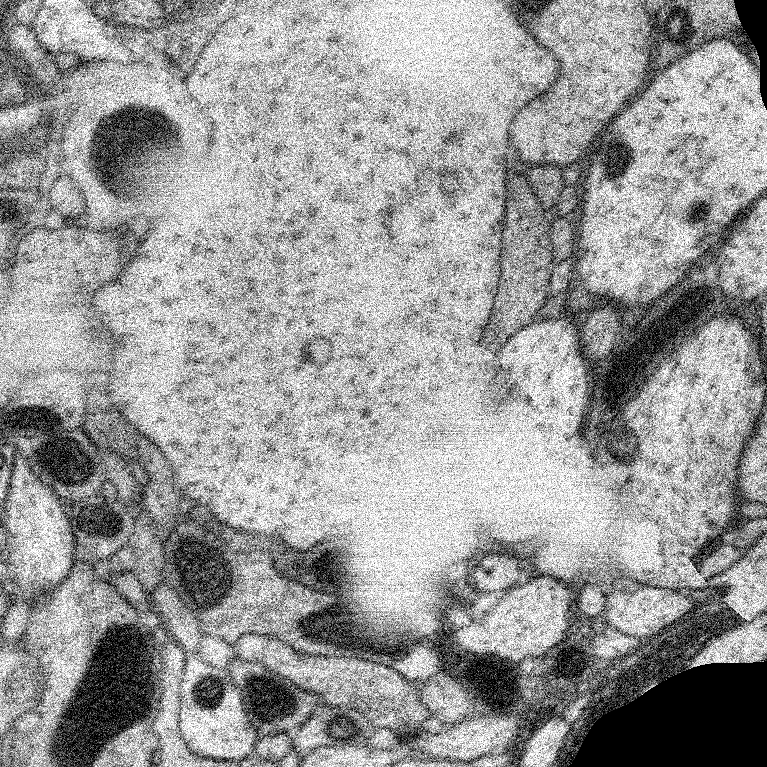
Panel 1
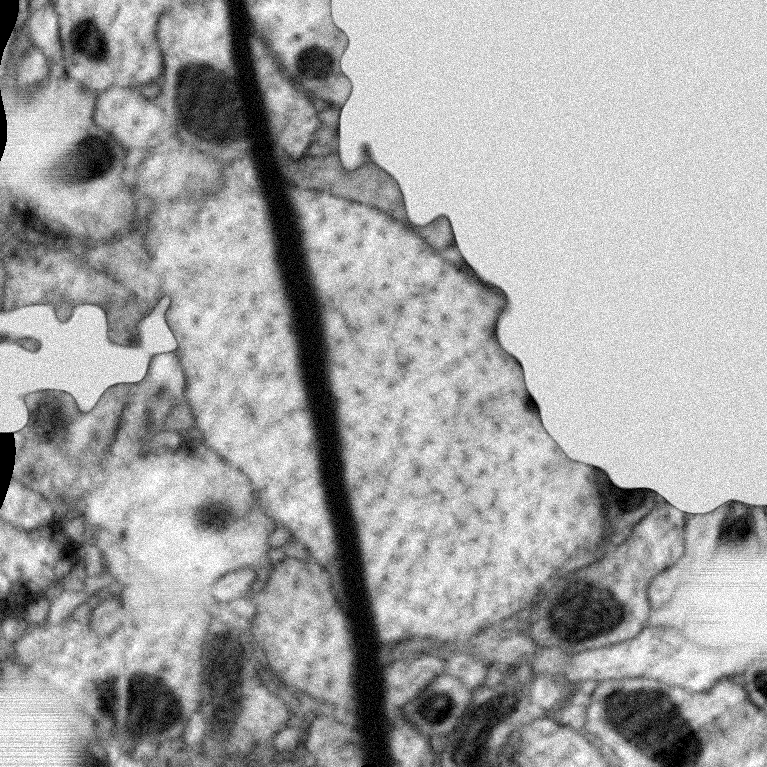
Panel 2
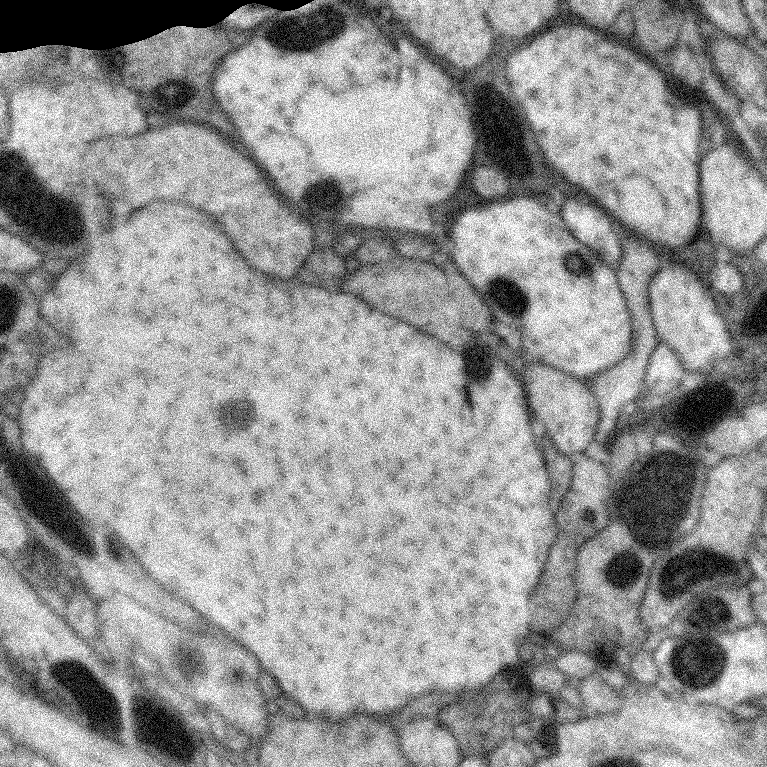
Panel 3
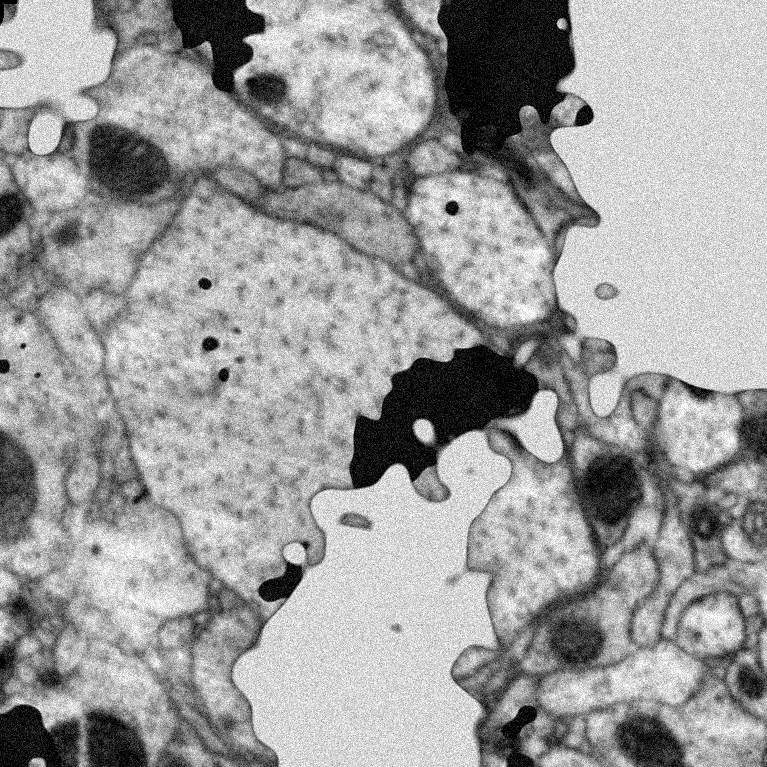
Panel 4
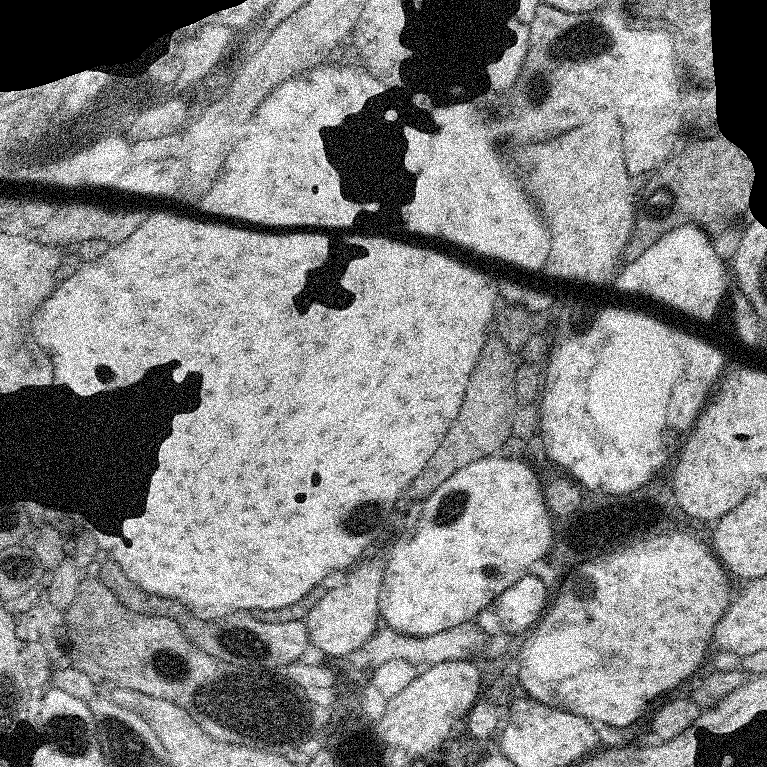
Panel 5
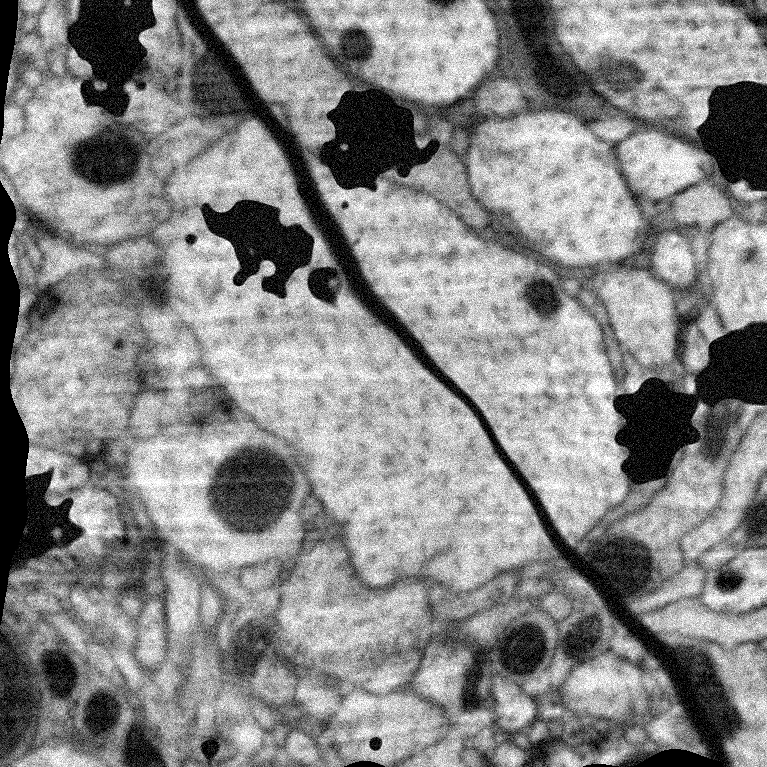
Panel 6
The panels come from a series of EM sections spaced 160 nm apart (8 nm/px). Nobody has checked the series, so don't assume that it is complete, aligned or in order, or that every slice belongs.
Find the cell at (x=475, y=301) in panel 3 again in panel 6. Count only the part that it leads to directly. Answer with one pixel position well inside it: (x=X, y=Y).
(x=440, y=173)

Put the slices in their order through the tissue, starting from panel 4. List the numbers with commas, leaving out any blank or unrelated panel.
4, 2, 6, 1, 5, 3

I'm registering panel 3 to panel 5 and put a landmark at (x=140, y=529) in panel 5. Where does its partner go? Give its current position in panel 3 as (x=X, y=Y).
(x=503, y=626)

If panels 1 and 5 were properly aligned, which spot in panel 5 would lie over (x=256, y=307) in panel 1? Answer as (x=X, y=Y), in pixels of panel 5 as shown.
(x=183, y=351)

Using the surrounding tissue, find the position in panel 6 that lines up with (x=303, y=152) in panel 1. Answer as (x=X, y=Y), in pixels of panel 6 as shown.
(x=327, y=311)

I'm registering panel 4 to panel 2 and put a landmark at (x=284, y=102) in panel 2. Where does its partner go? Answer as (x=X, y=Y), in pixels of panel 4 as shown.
(x=256, y=136)

